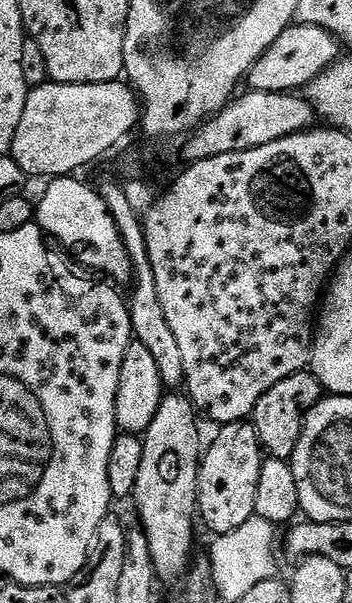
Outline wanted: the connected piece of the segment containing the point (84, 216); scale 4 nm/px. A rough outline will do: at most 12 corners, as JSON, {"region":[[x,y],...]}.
{"region":[[47,181],[34,220],[113,285],[130,254],[95,187]]}

